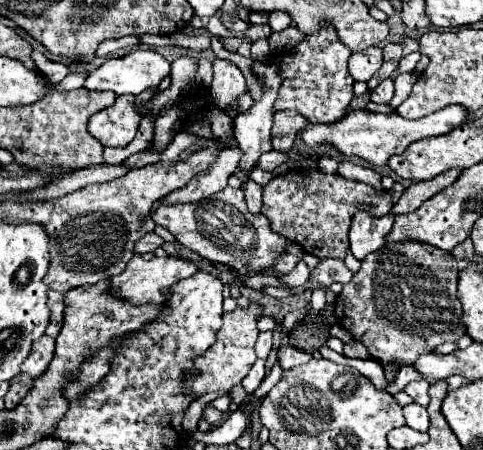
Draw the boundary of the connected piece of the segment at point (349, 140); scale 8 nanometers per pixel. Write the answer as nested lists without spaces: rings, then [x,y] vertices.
[[[447,106],[445,110],[439,110],[437,114],[429,114],[425,118],[419,120],[403,120],[399,114],[391,112],[391,114],[373,114],[367,110],[351,110],[345,118],[341,118],[339,122],[333,124],[307,124],[299,136],[303,140],[303,144],[311,146],[313,150],[325,144],[331,144],[333,148],[337,148],[339,152],[347,154],[347,156],[359,156],[375,166],[383,166],[387,164],[387,160],[395,154],[401,154],[409,144],[429,138],[429,136],[441,136],[451,132],[453,128],[457,128],[459,124],[463,124],[467,118],[467,110],[463,106]]]

